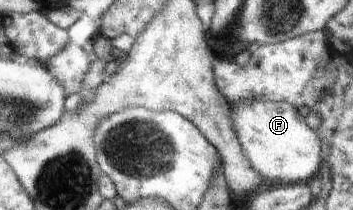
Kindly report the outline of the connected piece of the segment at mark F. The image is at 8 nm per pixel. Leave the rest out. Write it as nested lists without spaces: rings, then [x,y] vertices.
[[[230,100],[228,115],[252,169],[268,183],[298,184],[310,182],[319,172],[321,143],[298,110],[285,101]]]

